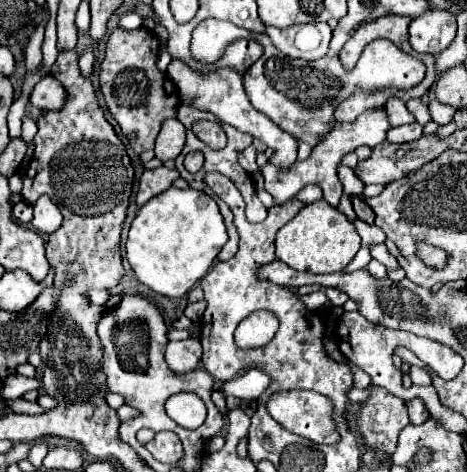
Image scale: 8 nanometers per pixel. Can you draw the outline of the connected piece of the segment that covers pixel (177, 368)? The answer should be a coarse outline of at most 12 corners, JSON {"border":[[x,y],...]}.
{"border":[[199,339],[171,341],[165,359],[171,371],[193,371],[201,361]]}

